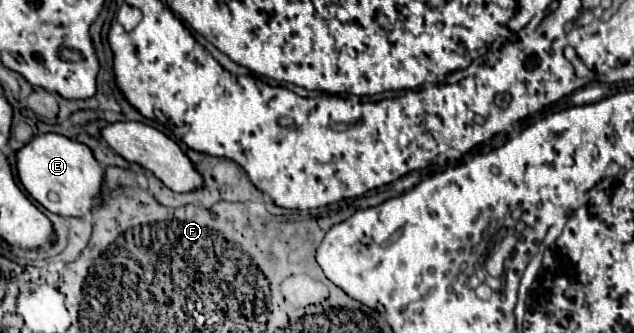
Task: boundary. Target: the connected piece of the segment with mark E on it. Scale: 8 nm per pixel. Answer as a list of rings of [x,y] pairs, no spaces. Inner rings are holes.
[[[57,133],[33,137],[17,155],[17,177],[27,193],[47,211],[63,217],[85,217],[91,207],[99,205],[99,191],[103,185],[103,167],[93,157],[91,149],[79,141],[71,141]]]

